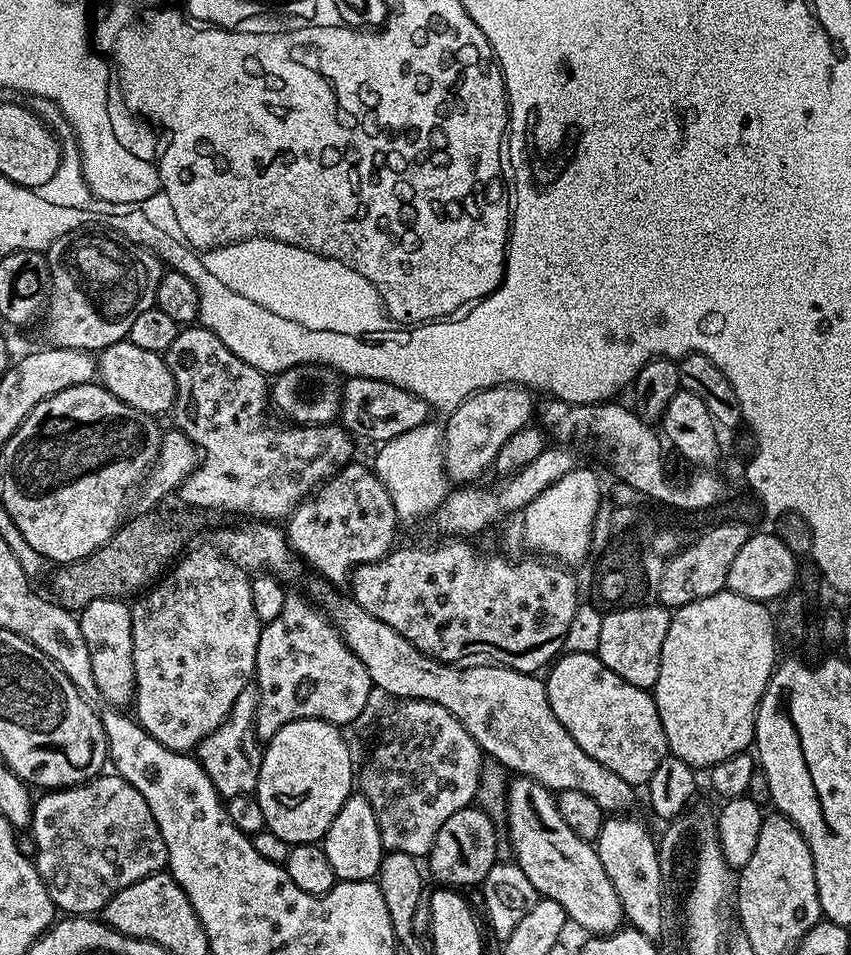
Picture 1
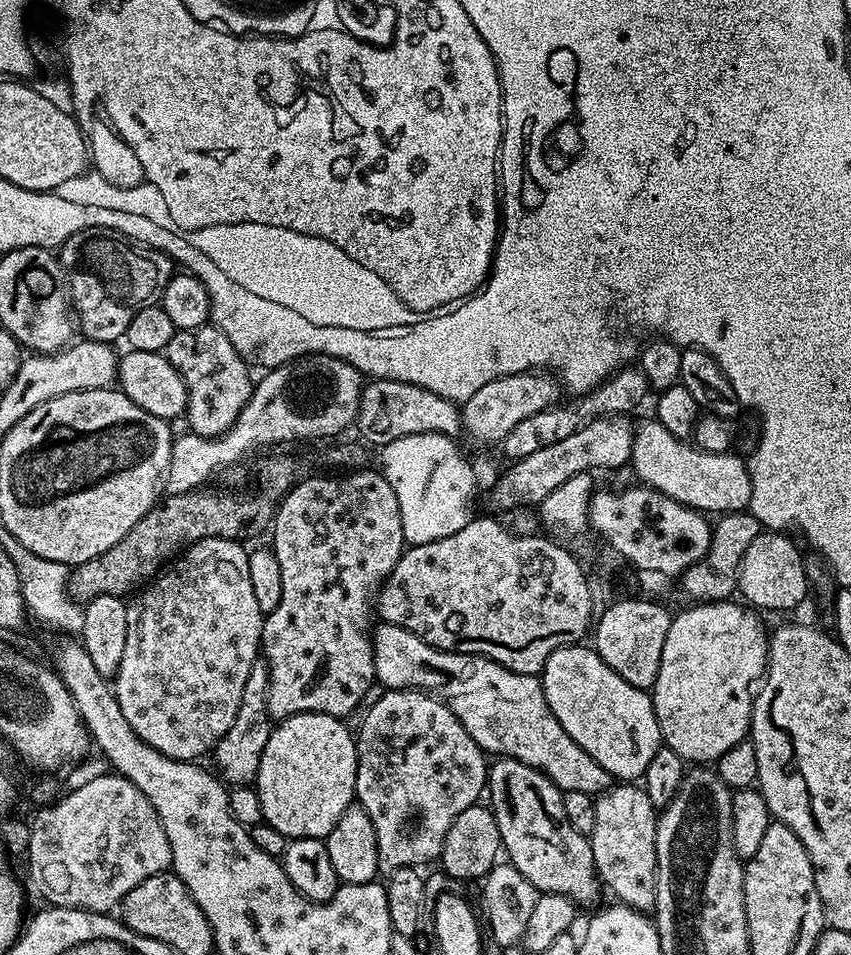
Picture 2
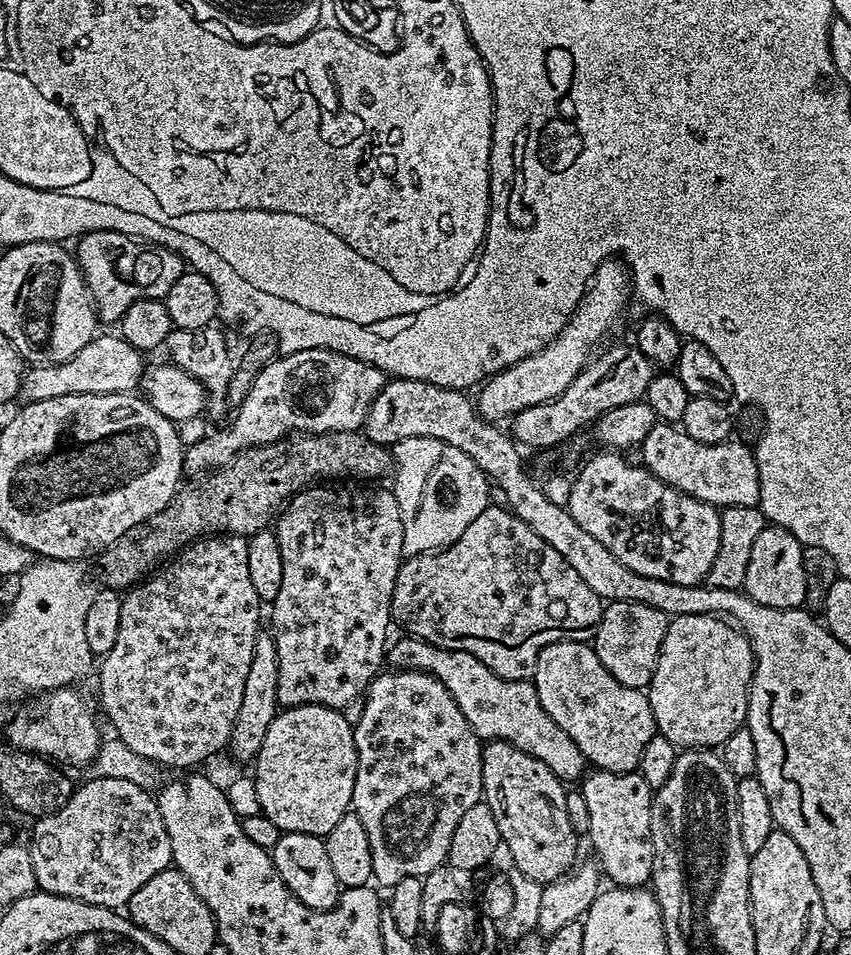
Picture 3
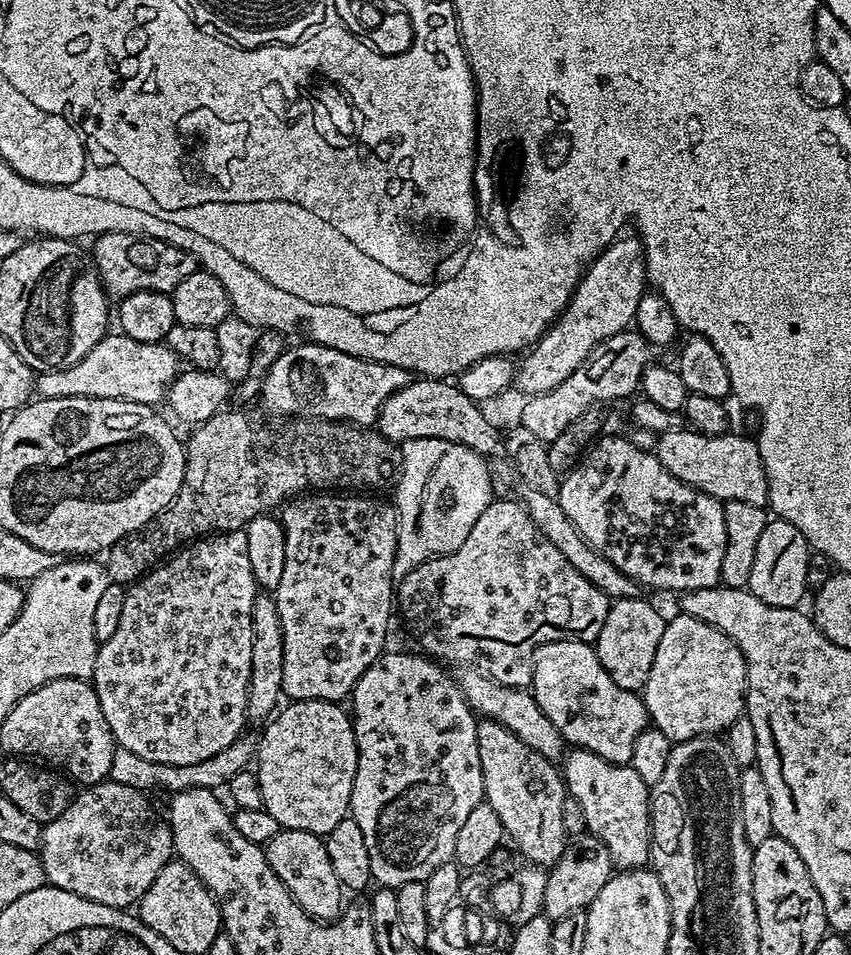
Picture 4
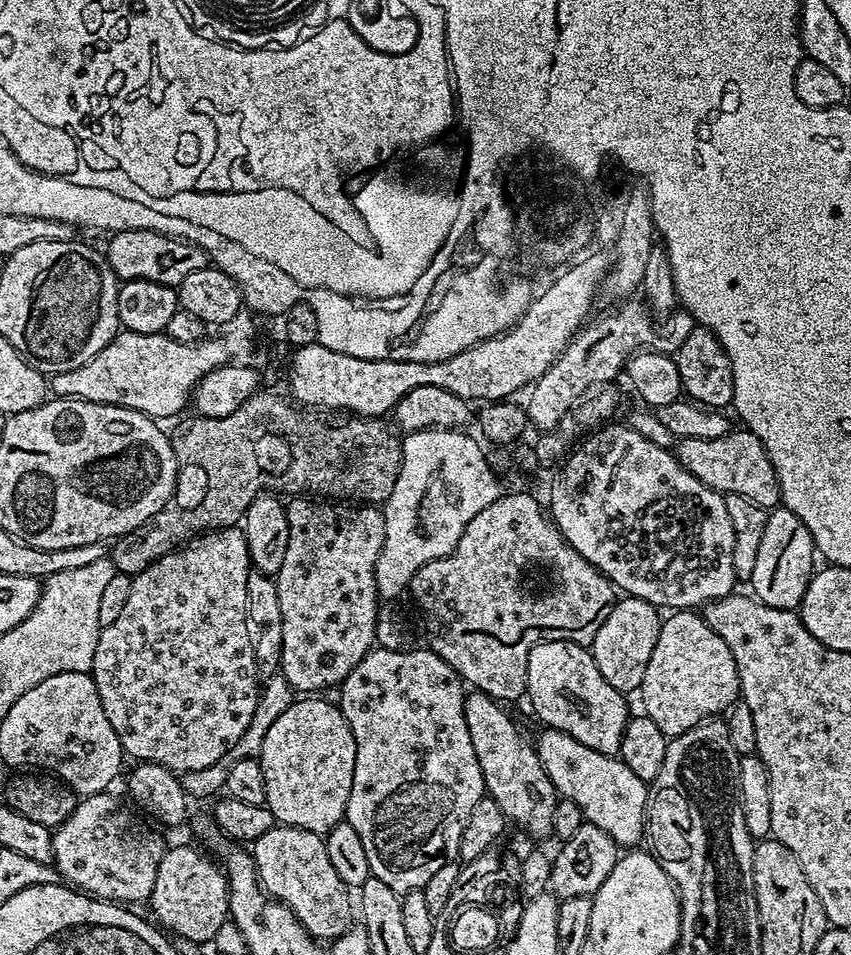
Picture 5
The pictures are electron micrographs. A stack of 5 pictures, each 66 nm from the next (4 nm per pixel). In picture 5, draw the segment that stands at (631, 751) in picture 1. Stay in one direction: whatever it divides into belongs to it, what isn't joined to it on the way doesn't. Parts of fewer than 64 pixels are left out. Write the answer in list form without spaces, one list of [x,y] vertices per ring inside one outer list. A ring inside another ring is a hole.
[[[543,640],[535,644],[528,659],[526,700],[532,703],[541,725],[570,734],[570,738],[582,742],[582,746],[590,746],[590,750],[598,750],[598,754],[619,753],[630,719],[629,697],[614,690],[602,678],[602,670],[598,670],[585,645],[565,640]]]

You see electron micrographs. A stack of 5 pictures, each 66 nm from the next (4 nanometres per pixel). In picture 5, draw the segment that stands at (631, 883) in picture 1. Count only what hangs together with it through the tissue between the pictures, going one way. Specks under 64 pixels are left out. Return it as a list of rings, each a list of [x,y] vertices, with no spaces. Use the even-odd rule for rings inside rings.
[[[545,727],[543,731],[534,740],[536,753],[557,793],[565,800],[578,802],[578,810],[582,810],[585,821],[606,830],[617,846],[639,845],[636,843],[646,836],[649,785],[645,780],[638,778],[619,755],[598,754],[598,750],[582,746],[582,742],[557,728]]]

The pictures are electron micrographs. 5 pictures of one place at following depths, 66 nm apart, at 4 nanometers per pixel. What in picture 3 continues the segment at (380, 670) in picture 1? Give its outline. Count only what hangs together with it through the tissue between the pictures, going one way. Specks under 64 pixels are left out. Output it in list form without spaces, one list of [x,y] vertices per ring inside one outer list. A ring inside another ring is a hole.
[[[407,634],[401,637],[401,640],[391,641],[386,652],[387,663],[396,670],[425,672],[438,678],[438,682],[442,682],[442,686],[450,690],[454,702],[458,702],[458,710],[462,710],[466,722],[470,722],[481,741],[501,740],[517,747],[518,750],[546,762],[546,766],[554,770],[561,782],[579,781],[585,775],[586,761],[582,750],[578,750],[574,738],[570,738],[570,734],[566,734],[566,730],[562,730],[562,726],[558,726],[558,722],[554,722],[554,718],[546,714],[545,707],[538,698],[535,683],[502,678],[469,652],[439,648]]]

